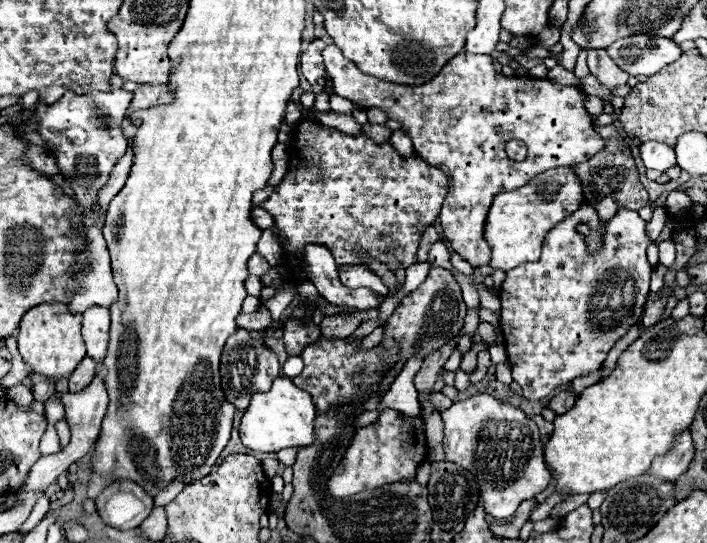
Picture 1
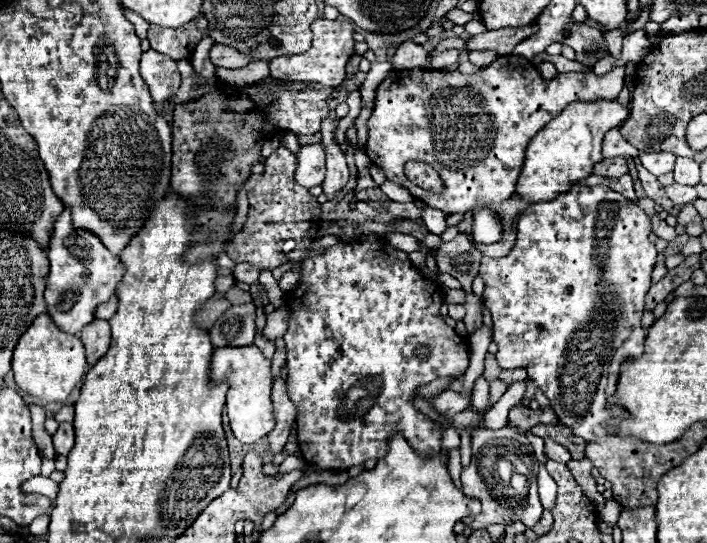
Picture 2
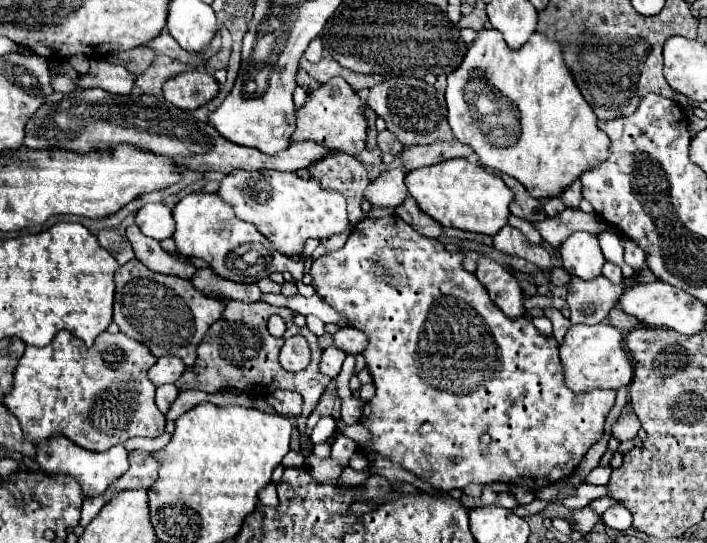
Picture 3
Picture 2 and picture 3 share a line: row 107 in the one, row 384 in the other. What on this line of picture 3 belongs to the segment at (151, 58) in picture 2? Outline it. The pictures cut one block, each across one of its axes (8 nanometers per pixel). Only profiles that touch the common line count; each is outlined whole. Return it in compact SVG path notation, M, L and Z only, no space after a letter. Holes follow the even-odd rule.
M162 356L156 360L156 364L148 370L148 378L154 386L176 382L186 372L186 366L176 356Z

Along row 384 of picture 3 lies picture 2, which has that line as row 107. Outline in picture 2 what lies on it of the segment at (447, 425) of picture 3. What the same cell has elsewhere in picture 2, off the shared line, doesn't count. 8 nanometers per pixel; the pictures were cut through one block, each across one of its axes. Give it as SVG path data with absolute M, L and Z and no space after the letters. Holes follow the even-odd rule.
M514 54L498 56L498 60L486 66L480 74L438 72L420 68L392 70L376 88L376 104L368 120L368 142L364 152L368 154L372 164L384 170L388 180L406 186L416 200L422 200L428 206L438 208L446 214L466 214L476 206L488 206L512 198L528 142L570 102L612 100L620 94L624 86L622 82L624 66L618 66L604 76L596 76L592 72L566 72L548 82L540 76L538 68L530 60ZM408 160L424 160L434 166L446 184L444 192L432 194L414 186L404 176L404 164Z

